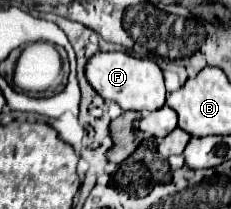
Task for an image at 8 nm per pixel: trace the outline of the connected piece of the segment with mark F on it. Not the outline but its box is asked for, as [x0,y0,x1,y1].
[85,51,165,111]

